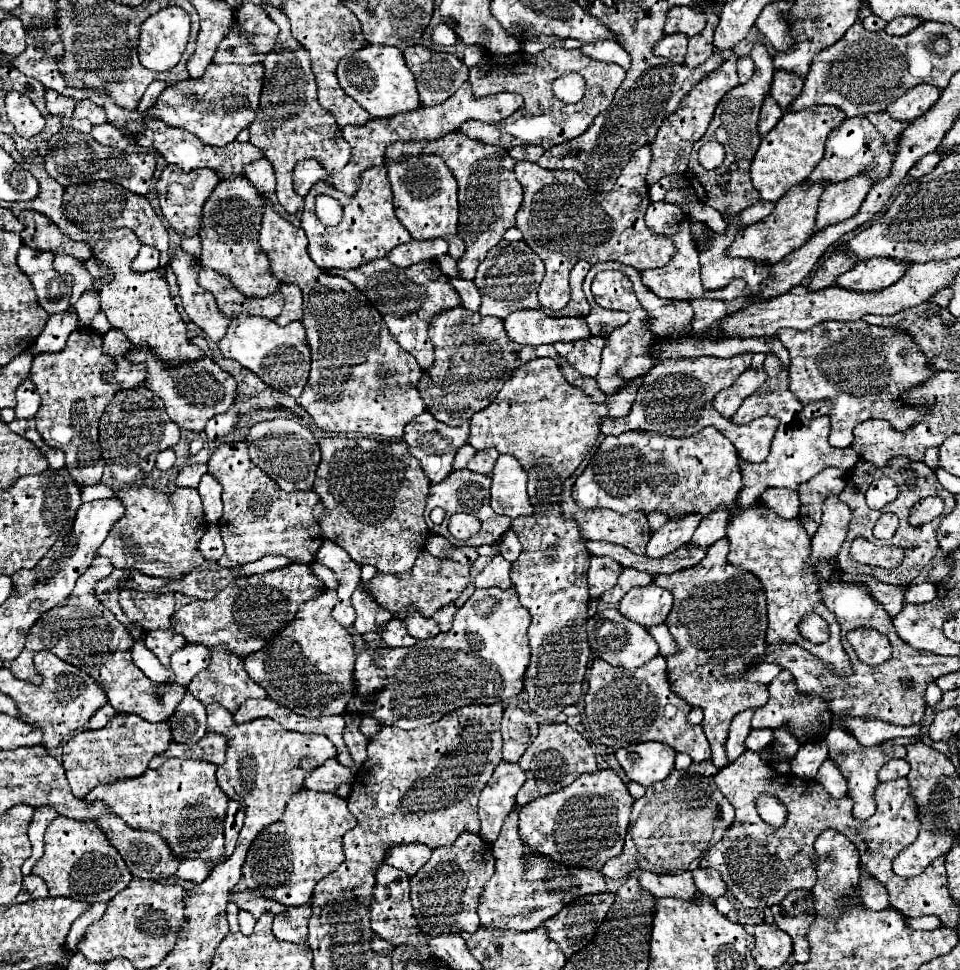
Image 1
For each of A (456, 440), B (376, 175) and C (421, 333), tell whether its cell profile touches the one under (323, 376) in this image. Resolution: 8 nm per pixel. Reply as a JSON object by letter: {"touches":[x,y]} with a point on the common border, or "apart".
{"A":{"touches":[410,421]},"B":{"touches":[310,255]},"C":{"touches":[380,316]}}

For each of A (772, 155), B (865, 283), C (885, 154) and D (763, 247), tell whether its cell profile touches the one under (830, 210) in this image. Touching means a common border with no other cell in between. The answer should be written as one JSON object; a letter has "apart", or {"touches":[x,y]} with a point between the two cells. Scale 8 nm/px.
{"A":"apart","B":"apart","C":{"touches":[853,177]},"D":{"touches":[817,208]}}

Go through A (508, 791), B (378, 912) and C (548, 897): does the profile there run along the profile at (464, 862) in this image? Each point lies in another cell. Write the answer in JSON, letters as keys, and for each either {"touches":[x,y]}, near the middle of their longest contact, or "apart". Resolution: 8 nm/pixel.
{"A":{"touches":[484,839]},"B":{"touches":[412,906]},"C":{"touches":[484,884]}}

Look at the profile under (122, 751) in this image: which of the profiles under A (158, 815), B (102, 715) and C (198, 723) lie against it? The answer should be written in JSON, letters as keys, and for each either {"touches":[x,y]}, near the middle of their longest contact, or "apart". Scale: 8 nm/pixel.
{"A":{"touches":[116,781]},"B":{"touches":[103,726]},"C":{"touches":[169,729]}}

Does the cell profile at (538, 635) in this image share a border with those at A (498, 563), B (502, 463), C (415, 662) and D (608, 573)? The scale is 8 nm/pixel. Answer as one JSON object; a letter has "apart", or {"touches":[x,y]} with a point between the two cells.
{"A":{"touches":[510,577]},"B":{"touches":[526,484]},"C":{"touches":[527,635]},"D":{"touches":[586,577]}}

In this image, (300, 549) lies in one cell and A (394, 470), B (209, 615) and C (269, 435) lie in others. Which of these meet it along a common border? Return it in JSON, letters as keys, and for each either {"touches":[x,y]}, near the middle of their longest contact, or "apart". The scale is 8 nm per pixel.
{"A":{"touches":[320,530]},"B":{"touches":[300,562]},"C":{"touches":[268,475]}}

